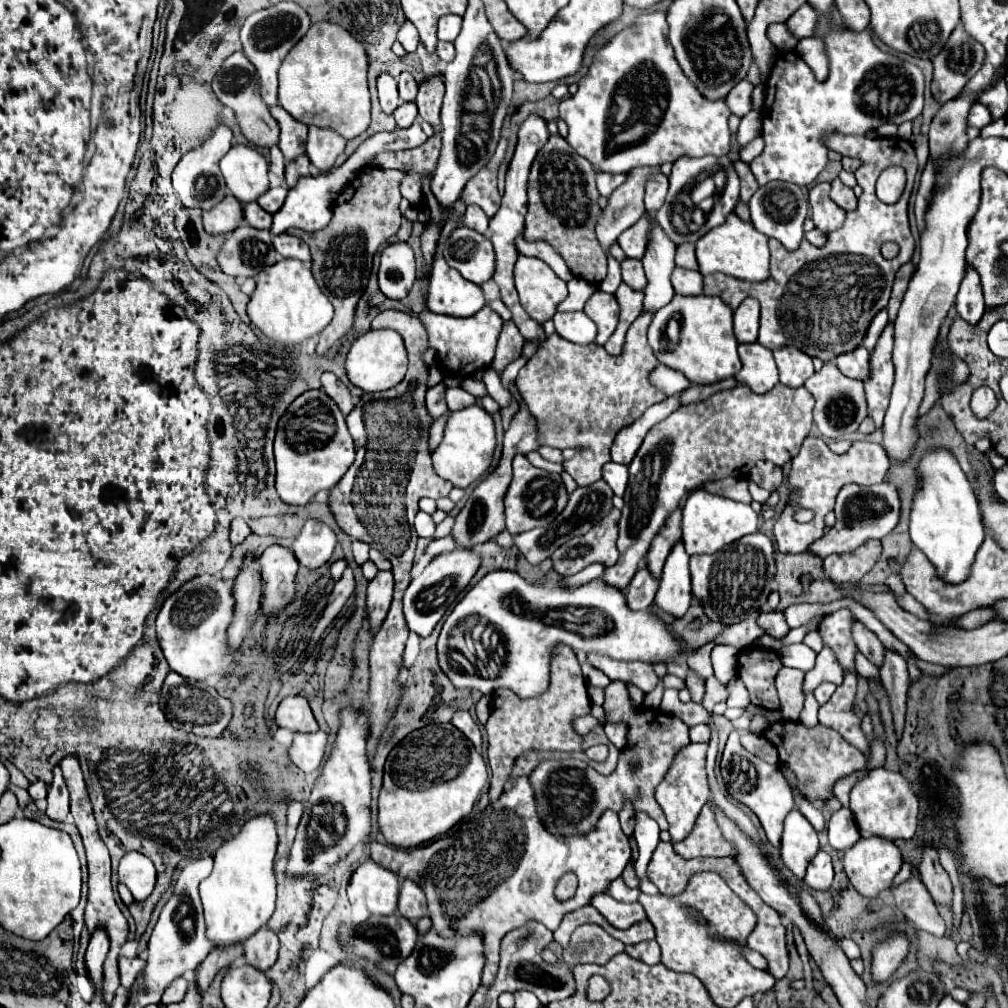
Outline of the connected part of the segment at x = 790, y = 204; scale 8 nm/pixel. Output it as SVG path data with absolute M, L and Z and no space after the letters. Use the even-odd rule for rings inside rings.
M770 182L770 184L758 188L758 192L752 196L748 206L750 206L752 224L758 232L766 234L768 238L778 240L790 252L794 252L800 246L800 242L804 238L802 224L804 224L806 212L808 212L808 198L800 186L788 184L788 182Z

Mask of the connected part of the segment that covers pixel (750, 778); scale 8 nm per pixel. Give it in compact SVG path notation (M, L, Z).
M732 732L726 748L724 748L724 756L722 756L722 778L726 782L728 792L742 804L746 804L762 822L762 828L768 836L768 842L778 848L780 846L780 836L782 836L782 822L786 818L786 814L792 810L794 806L794 794L790 784L786 782L784 774L780 772L778 766L770 766L764 760L760 760L758 756L750 754L738 738L738 732Z

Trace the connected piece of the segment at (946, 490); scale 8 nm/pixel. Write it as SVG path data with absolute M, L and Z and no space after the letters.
M948 450L928 452L918 466L918 476L922 486L914 498L910 514L910 538L932 562L940 580L946 584L962 584L962 580L970 576L976 552L984 542L978 498L958 460Z

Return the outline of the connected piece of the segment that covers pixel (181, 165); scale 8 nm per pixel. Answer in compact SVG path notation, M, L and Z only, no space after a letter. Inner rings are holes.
M220 124L198 148L192 148L190 152L186 152L180 158L180 162L176 164L176 168L172 172L172 186L186 208L210 210L218 204L218 200L222 200L226 196L226 184L224 184L222 172L218 168L218 162L222 160L222 156L228 152L230 146L232 146L232 130L228 126Z

